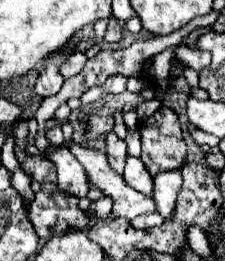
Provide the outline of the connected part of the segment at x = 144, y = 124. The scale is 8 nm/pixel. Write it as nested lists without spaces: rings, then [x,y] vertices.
[[[164,107],[146,117],[138,125],[142,135],[142,163],[150,175],[158,175],[170,169],[182,169],[186,159],[186,143],[178,115]]]

